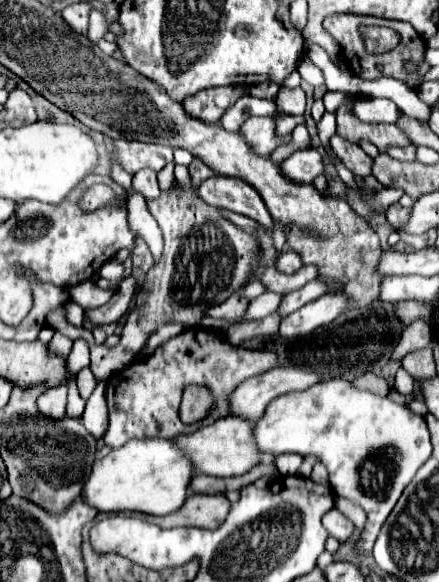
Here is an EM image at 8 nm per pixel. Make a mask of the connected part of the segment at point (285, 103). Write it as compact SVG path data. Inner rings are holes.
M281 86L277 98L275 98L275 104L281 114L303 115L305 112L305 92L301 90L301 87L289 90L289 88Z

